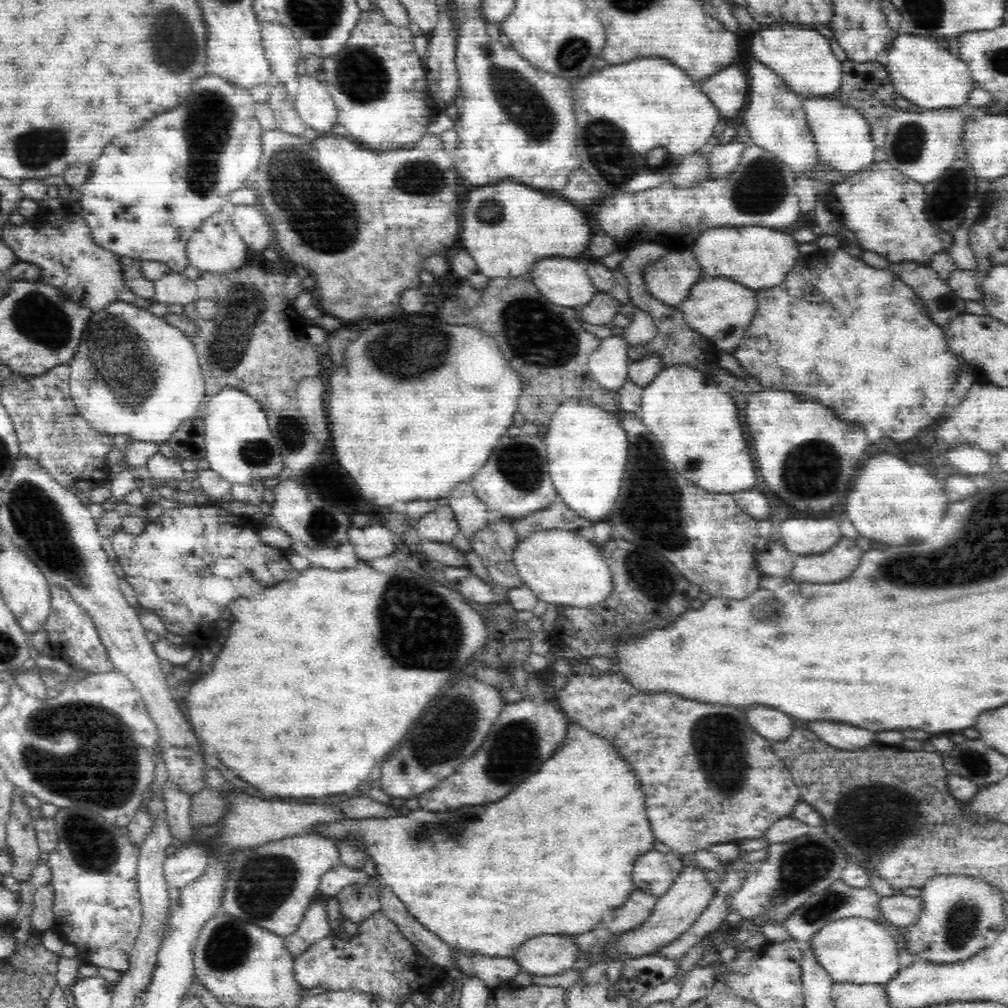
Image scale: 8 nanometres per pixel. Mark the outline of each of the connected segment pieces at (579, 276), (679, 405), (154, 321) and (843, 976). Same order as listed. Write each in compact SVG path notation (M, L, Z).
M540 259L529 273L544 299L576 310L595 295L581 259Z
M672 364L659 369L649 384L642 388L641 407L636 416L660 442L666 458L674 462L676 470L680 470L680 474L692 480L696 486L702 486L710 492L738 492L752 488L757 484L756 473L736 416L734 401L728 394L722 394L716 384L706 380L704 374L700 369L684 364Z
M114 303L95 312L89 318L78 352L69 365L72 401L95 431L107 435L120 434L132 440L152 442L159 447L167 444L184 420L201 416L207 400L196 349L188 336L148 309L143 311L130 304Z
M849 916L826 923L811 938L822 966L838 983L881 985L901 971L900 952L888 925L868 916Z

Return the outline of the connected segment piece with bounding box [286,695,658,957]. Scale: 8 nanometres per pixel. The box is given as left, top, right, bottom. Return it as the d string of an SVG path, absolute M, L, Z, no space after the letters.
M541 695L540 701L546 705L552 705L558 715L563 717L565 732L562 740L558 740L554 752L542 762L538 771L534 771L534 776L528 776L526 782L518 784L510 796L502 798L496 804L488 804L482 808L462 808L462 812L449 812L446 814L434 814L432 811L416 809L409 815L399 816L364 816L362 818L348 818L334 816L334 818L318 818L312 820L302 828L295 829L288 835L314 835L314 838L326 839L326 842L334 844L334 847L352 847L358 854L362 854L366 859L368 869L374 875L380 876L382 884L388 886L390 890L407 906L407 909L415 915L415 918L425 924L429 930L437 933L446 943L452 946L463 946L471 948L490 956L506 957L519 944L525 940L532 939L540 935L562 935L572 936L593 931L603 923L603 920L610 911L622 908L629 902L630 896L637 891L637 881L634 880L634 868L638 866L638 860L645 858L649 852L656 851L658 837L650 822L647 812L646 790L644 784L634 768L634 764L622 754L622 750L616 743L597 732L586 729L582 723L576 721L558 704L559 701L554 696Z

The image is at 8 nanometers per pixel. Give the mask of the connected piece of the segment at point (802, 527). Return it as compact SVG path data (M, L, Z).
M794 517L782 522L777 538L794 555L821 555L836 546L841 537L839 525L839 520L831 517L822 520Z

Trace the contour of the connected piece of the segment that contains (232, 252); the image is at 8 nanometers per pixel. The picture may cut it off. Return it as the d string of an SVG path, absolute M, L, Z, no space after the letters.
M220 208L202 220L200 226L188 238L187 252L190 263L202 271L222 272L230 270L230 268L238 268L249 258L246 246L242 243L238 231L233 225L231 210L226 208Z

